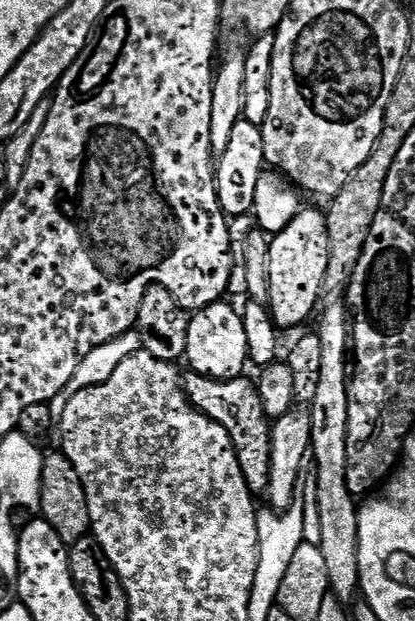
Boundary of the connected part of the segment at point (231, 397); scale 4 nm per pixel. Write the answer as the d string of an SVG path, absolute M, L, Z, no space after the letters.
M189 371L184 374L183 384L187 399L203 415L219 423L231 435L231 443L237 452L243 479L254 495L265 495L269 487L272 465L272 432L270 417L265 414L260 401L258 386L242 375L230 381L211 379L207 375Z

